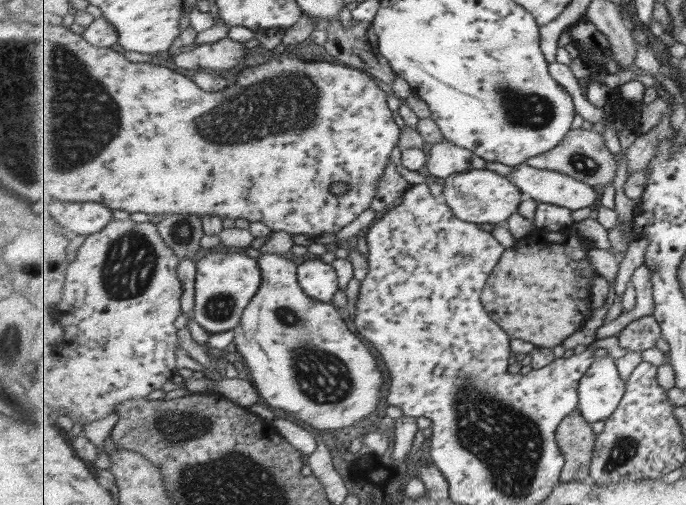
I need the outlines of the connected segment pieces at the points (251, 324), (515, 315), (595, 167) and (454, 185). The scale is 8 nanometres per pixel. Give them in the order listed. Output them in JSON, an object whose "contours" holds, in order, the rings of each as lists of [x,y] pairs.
{"contours":[[[[261,253],[257,260],[264,280],[245,310],[240,323],[242,332],[236,335],[234,342],[261,398],[277,410],[297,414],[299,420],[313,424],[318,430],[333,431],[367,419],[383,400],[387,374],[383,374],[385,370],[379,366],[379,358],[375,358],[373,352],[347,328],[347,322],[335,306],[313,299],[304,292],[295,262],[274,253]]],[[[576,225],[561,231],[535,228],[526,237],[510,242],[481,292],[485,312],[491,315],[493,321],[508,332],[511,338],[527,340],[536,347],[553,348],[562,345],[563,340],[575,334],[592,315],[592,286],[598,274],[589,262],[587,252],[593,246],[593,242],[579,234]]],[[[580,127],[569,131],[564,140],[553,150],[534,156],[527,163],[538,169],[563,172],[591,186],[601,187],[609,186],[615,180],[617,170],[619,170],[615,153],[607,148],[605,138],[599,132],[581,129]]],[[[485,168],[458,172],[444,179],[443,201],[461,220],[475,224],[506,224],[513,214],[519,212],[521,196],[522,190],[509,177]]]]}

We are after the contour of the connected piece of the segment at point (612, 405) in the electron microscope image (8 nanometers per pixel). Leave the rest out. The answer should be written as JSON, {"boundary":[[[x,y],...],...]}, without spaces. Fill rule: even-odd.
{"boundary":[[[611,357],[597,359],[580,380],[580,406],[585,421],[607,421],[620,407],[626,393],[625,382]]]}

